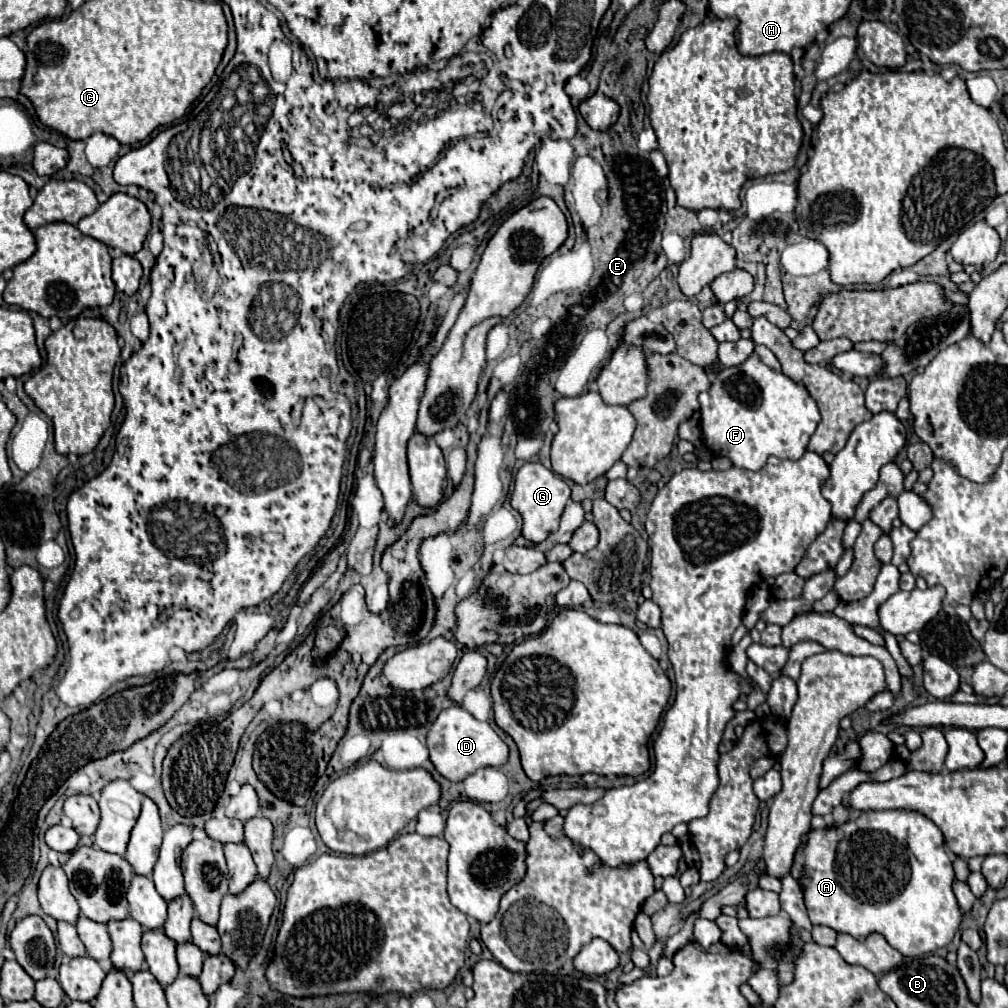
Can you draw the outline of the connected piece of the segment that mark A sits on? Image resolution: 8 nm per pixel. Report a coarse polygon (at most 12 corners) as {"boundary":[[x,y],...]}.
{"boundary":[[918,811],[812,831],[792,875],[812,925],[908,957],[962,921]]}

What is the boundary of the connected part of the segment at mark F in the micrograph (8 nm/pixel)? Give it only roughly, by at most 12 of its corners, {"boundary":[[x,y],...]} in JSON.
{"boundary":[[752,353],[700,393],[704,443],[734,467],[800,459],[820,421]]}

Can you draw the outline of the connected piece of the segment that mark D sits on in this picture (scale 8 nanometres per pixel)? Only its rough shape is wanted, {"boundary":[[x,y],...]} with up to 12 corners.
{"boundary":[[462,707],[428,731],[430,759],[450,781],[508,759],[498,733]]}

